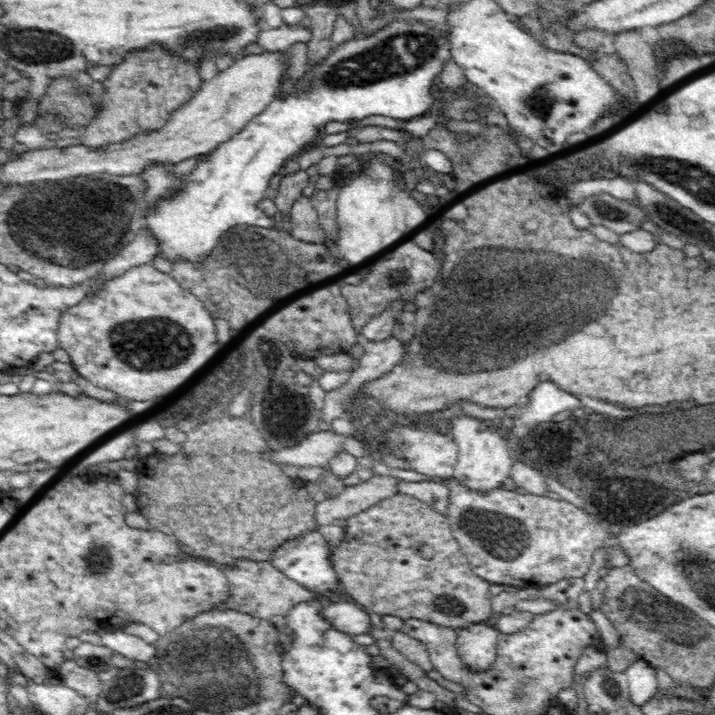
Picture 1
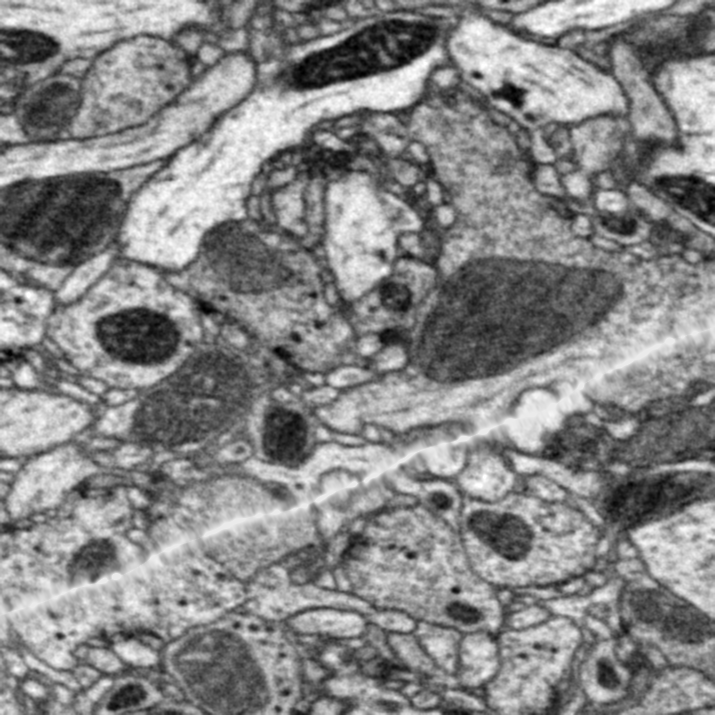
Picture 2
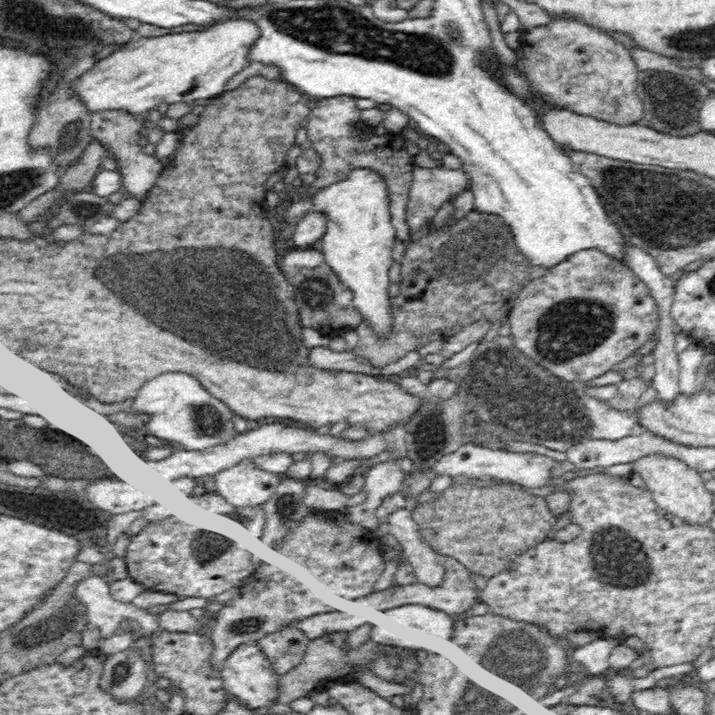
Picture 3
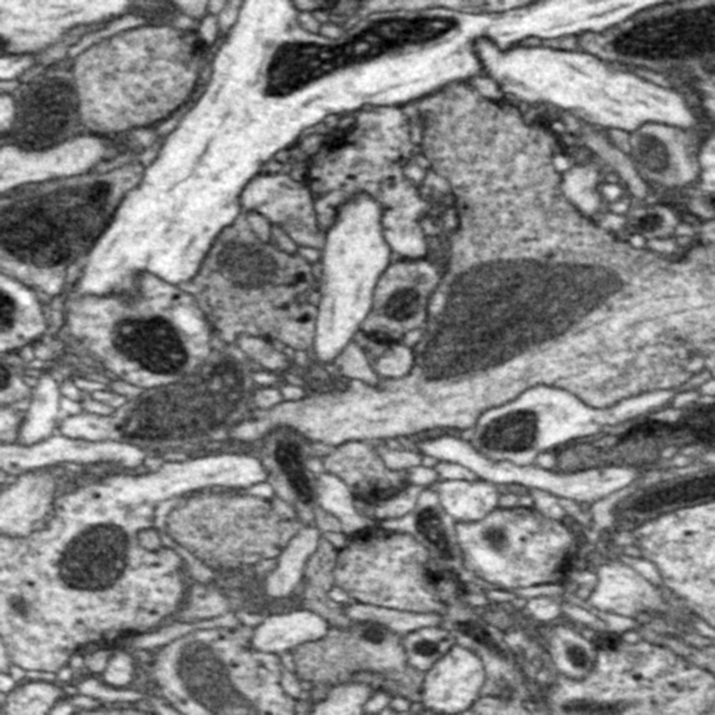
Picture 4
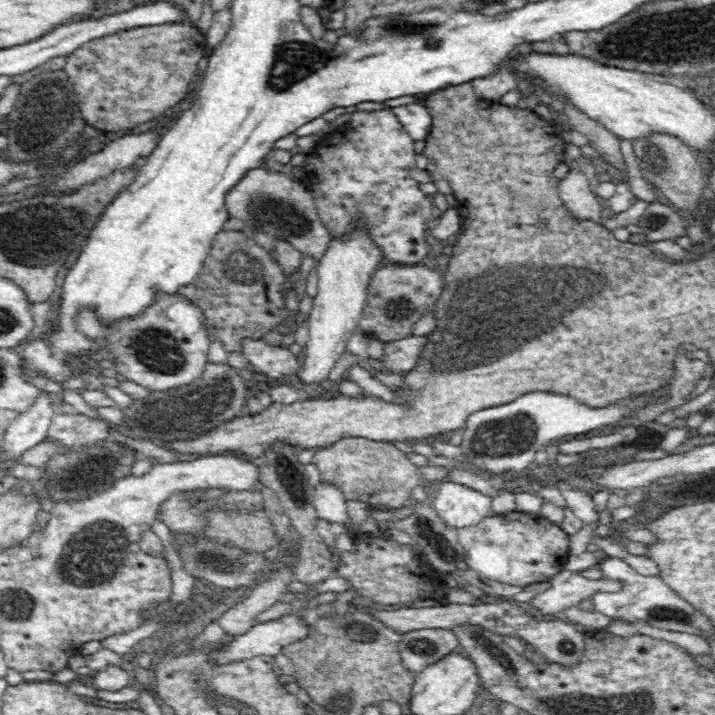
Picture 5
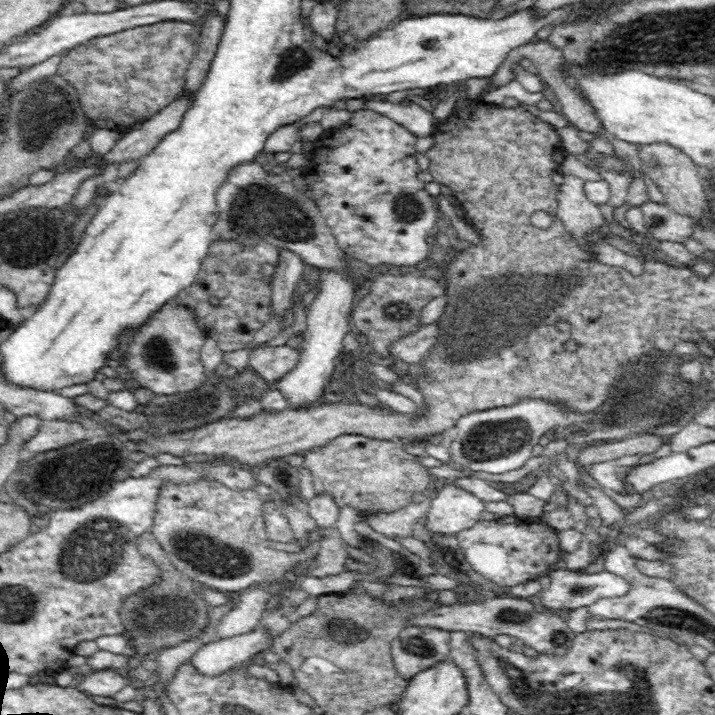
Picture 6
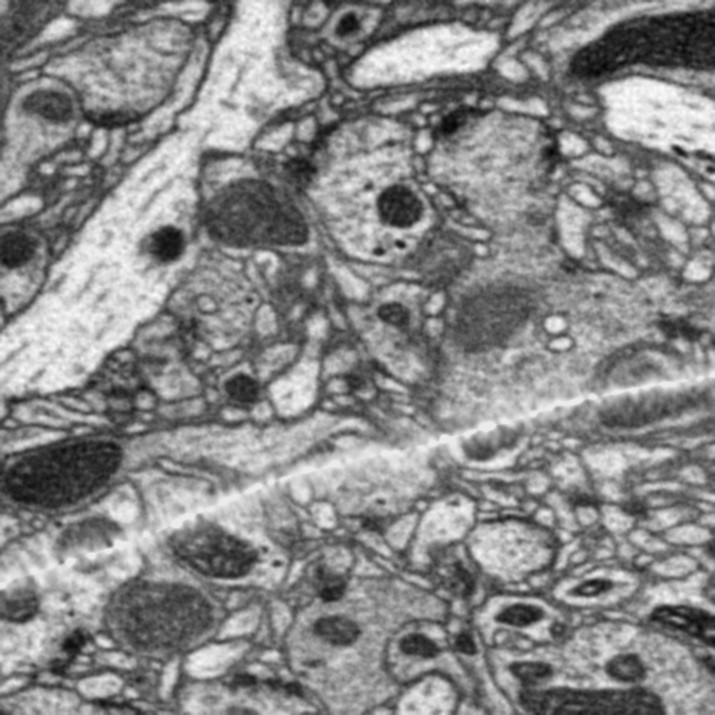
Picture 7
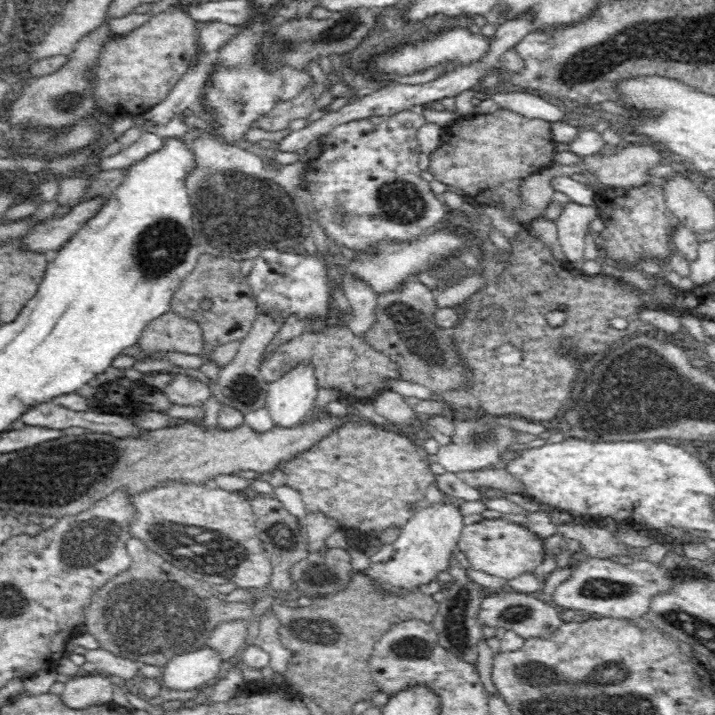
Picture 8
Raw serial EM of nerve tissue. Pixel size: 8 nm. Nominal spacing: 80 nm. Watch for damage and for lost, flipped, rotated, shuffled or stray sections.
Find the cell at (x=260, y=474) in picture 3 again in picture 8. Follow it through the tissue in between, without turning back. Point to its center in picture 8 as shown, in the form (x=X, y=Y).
(x=424, y=548)

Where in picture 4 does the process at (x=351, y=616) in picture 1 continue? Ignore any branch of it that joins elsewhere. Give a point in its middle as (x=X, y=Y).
(x=280, y=633)

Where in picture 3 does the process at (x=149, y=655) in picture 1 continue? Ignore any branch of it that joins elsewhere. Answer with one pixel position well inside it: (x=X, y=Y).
(x=593, y=656)

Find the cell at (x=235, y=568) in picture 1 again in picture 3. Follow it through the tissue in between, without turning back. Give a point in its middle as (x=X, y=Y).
(x=457, y=594)

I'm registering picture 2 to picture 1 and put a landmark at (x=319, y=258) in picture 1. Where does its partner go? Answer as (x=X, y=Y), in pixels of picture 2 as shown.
(x=304, y=248)

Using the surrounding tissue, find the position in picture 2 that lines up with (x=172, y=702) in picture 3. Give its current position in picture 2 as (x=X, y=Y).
(x=545, y=693)

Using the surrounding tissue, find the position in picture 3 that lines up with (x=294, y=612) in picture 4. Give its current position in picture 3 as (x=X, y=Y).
(x=424, y=607)

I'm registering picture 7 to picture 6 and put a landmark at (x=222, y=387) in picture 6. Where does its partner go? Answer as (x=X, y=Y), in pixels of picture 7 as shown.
(x=217, y=388)

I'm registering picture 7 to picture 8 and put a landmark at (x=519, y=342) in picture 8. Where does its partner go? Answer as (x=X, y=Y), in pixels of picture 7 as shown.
(x=514, y=343)

